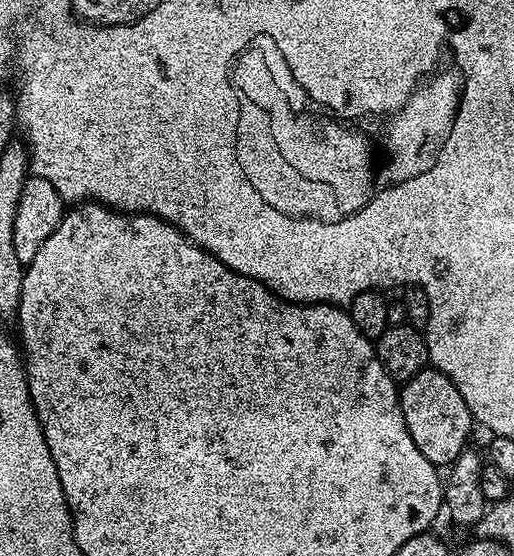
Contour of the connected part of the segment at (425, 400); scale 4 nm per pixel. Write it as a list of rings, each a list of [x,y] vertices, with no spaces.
[[[425,369],[399,387],[399,404],[409,437],[413,437],[413,445],[421,449],[421,454],[436,469],[450,468],[455,458],[468,446],[467,438],[473,428],[469,405],[465,405],[465,397],[457,393],[457,385],[453,385],[445,373]]]

